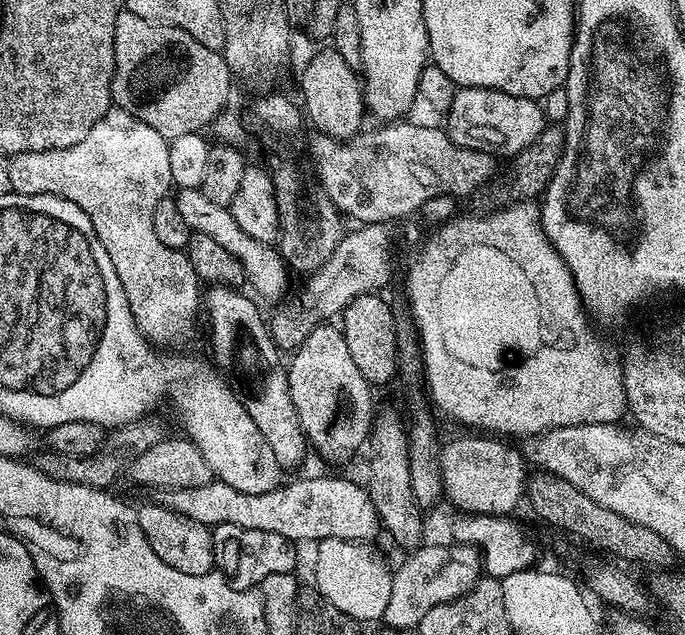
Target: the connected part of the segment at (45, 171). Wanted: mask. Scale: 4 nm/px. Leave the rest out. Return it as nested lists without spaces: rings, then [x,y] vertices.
[[[113,106],[108,109],[107,114],[101,120],[94,122],[90,134],[86,134],[86,138],[82,138],[82,142],[78,142],[69,148],[18,154],[7,161],[7,187],[11,191],[18,194],[54,194],[55,196],[61,196],[70,202],[74,202],[74,206],[78,206],[86,214],[86,218],[90,218],[90,222],[98,234],[102,246],[106,246],[106,254],[110,254],[110,262],[114,262],[114,270],[116,271],[119,287],[122,289],[122,296],[128,299],[128,308],[132,311],[132,316],[130,316],[131,323],[135,324],[136,329],[144,337],[145,341],[152,343],[153,340],[156,344],[180,344],[183,340],[190,339],[192,331],[196,328],[196,311],[199,313],[202,308],[202,284],[201,281],[196,279],[196,271],[186,266],[186,256],[183,251],[167,248],[162,246],[162,242],[158,242],[158,238],[154,234],[154,226],[152,225],[152,215],[158,206],[158,202],[165,199],[169,195],[168,188],[171,189],[173,187],[172,175],[170,174],[169,143],[167,138],[162,134],[158,134],[158,130],[154,130],[154,126],[146,126],[146,122],[134,118],[134,114]]]

